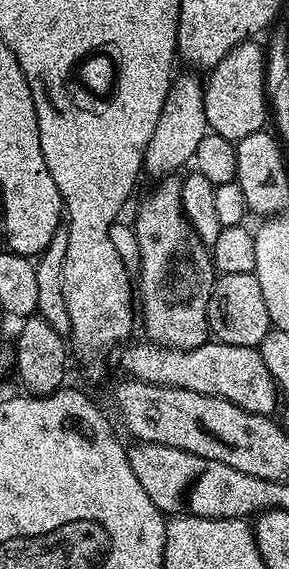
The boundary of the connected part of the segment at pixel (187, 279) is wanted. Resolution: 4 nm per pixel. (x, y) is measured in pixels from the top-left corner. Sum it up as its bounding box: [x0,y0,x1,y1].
[131,176,215,350]

